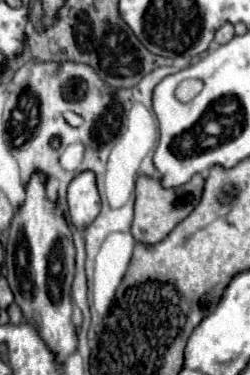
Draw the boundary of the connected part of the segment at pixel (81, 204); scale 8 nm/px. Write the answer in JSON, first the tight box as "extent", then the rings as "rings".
{"extent":[67,173,101,229],"rings":[[[81,173],[71,181],[67,191],[67,205],[71,223],[77,229],[83,229],[95,221],[101,209],[101,199],[93,173]]]}

